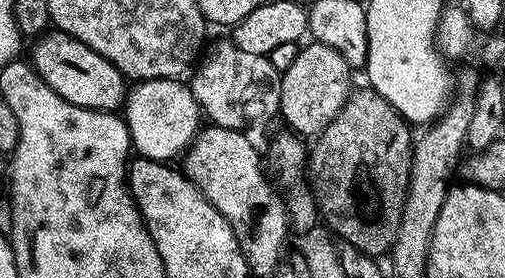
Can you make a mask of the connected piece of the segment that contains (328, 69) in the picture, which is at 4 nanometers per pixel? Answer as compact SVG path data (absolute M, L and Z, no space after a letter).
M313 41L310 47L302 46L291 69L281 77L280 118L290 132L302 137L319 137L339 117L354 90L354 72L349 63L327 45Z

